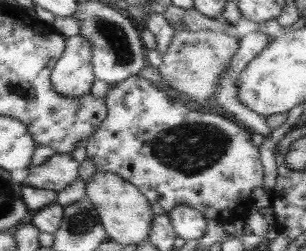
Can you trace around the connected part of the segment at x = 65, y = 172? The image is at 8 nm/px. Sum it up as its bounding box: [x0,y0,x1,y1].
[27,153,80,190]

